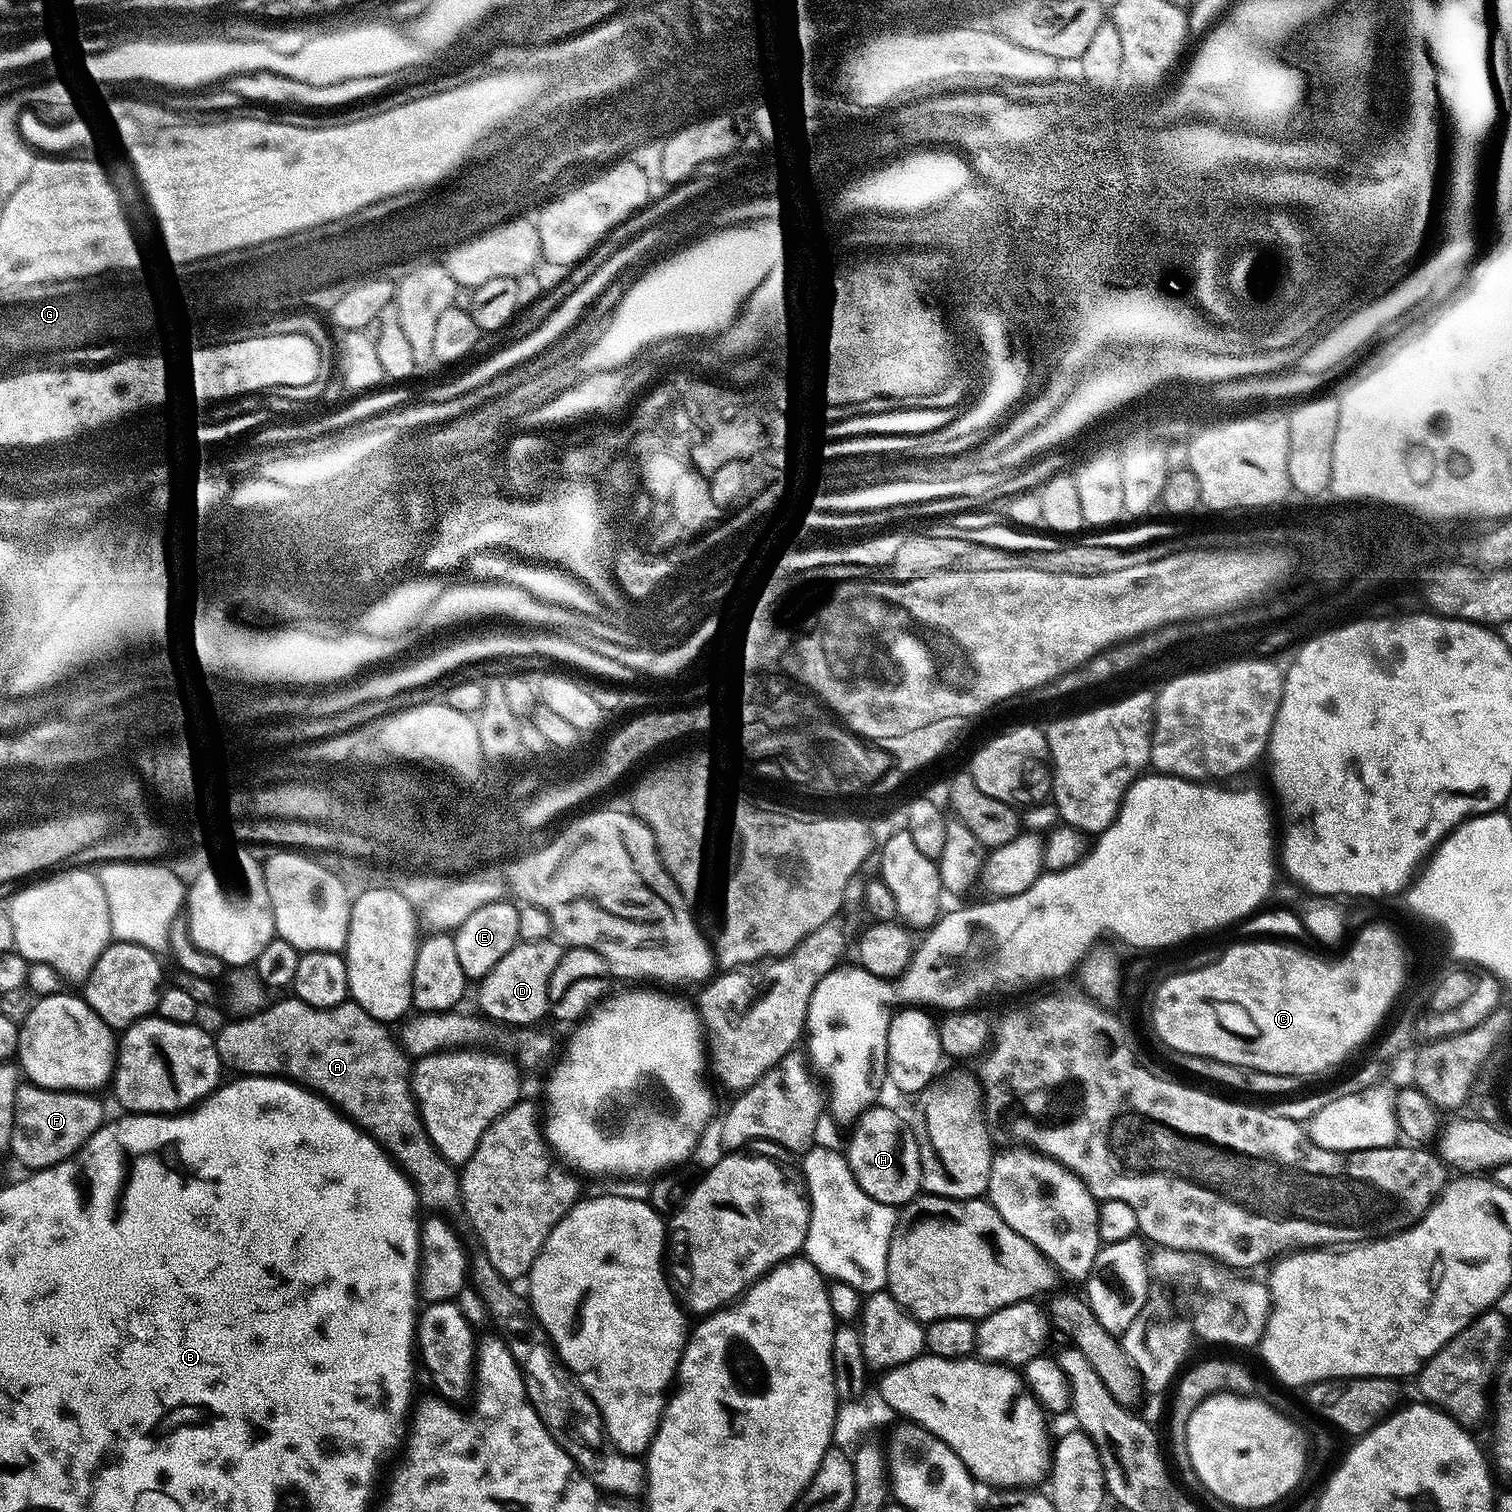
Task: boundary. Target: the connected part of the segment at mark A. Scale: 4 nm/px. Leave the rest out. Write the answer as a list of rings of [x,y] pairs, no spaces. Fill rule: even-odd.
[[[289,996],[284,1000],[276,1003],[274,1001],[269,1003],[264,1009],[255,1013],[254,1015],[245,1015],[241,1018],[232,1018],[232,1021],[221,1030],[220,1033],[215,1033],[215,1041],[217,1052],[220,1055],[220,1061],[225,1069],[230,1070],[233,1068],[233,1073],[247,1074],[250,1076],[274,1076],[277,1078],[287,1078],[321,1096],[325,1100],[331,1102],[333,1105],[338,1106],[339,1111],[343,1112],[345,1116],[351,1118],[355,1123],[359,1124],[366,1132],[372,1133],[381,1144],[387,1148],[388,1153],[400,1166],[403,1171],[411,1178],[412,1182],[416,1185],[416,1192],[420,1198],[421,1205],[428,1210],[444,1210],[440,1208],[457,1207],[460,1200],[460,1177],[457,1169],[448,1161],[442,1158],[442,1154],[430,1142],[430,1138],[426,1134],[424,1124],[420,1121],[420,1110],[416,1107],[416,1098],[412,1095],[412,1081],[410,1079],[410,1060],[406,1055],[404,1049],[392,1036],[387,1032],[385,1025],[381,1021],[373,1018],[372,1015],[362,1010],[360,1006],[351,1000],[345,1000],[333,1008],[312,1007],[298,997]]]

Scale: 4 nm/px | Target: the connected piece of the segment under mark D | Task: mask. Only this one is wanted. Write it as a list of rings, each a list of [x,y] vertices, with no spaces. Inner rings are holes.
[[[547,938],[538,941],[520,940],[496,963],[479,981],[479,1011],[492,1022],[508,1024],[504,1026],[532,1026],[550,1012],[548,987],[550,974],[564,957],[565,949],[555,939]]]

